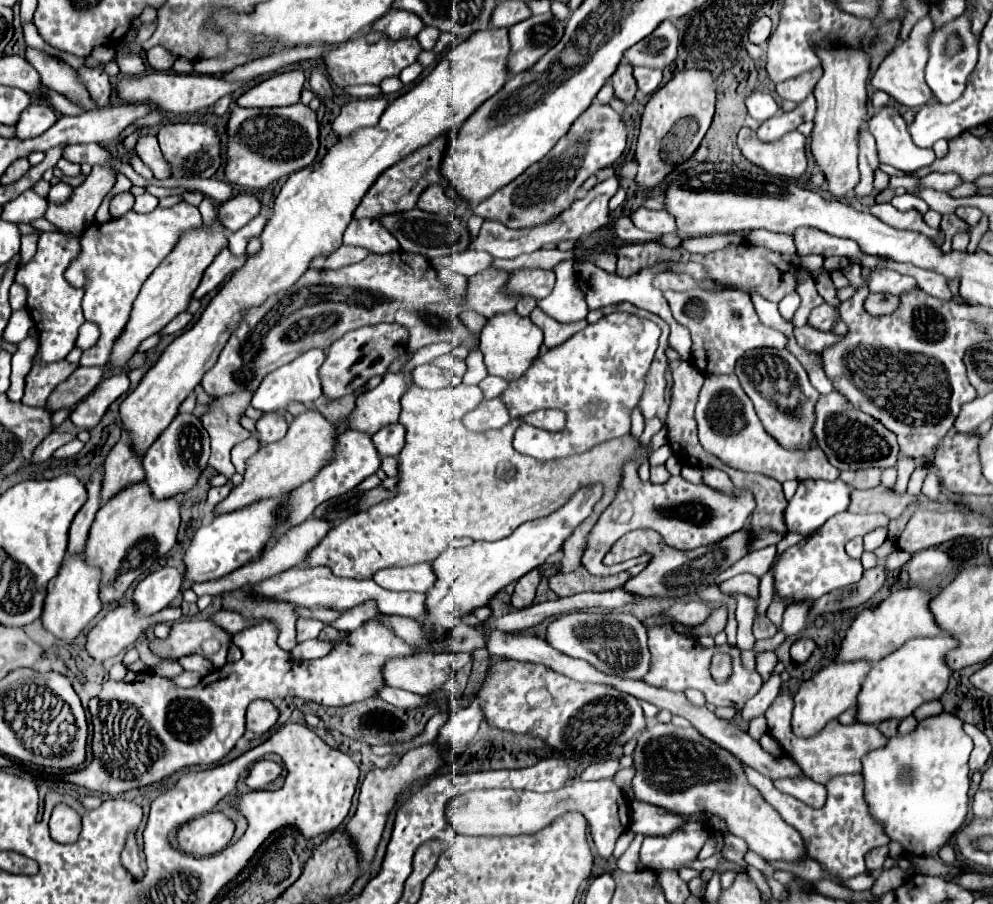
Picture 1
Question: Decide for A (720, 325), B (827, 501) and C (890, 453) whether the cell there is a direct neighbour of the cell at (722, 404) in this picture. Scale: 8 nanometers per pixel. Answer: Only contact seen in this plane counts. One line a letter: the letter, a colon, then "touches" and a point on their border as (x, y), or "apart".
A: touches (719, 374)
B: touches (819, 479)
C: touches (826, 456)

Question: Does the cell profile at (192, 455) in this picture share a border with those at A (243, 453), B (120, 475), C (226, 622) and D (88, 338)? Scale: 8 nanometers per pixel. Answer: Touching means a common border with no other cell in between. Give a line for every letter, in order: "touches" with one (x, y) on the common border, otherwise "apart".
A: apart
B: touches (143, 468)
C: apart
D: apart

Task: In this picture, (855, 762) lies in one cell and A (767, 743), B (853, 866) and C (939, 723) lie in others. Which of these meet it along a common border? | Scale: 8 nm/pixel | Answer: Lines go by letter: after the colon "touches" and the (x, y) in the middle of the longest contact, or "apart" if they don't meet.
A: touches (776, 742)
B: touches (842, 774)
C: touches (869, 752)

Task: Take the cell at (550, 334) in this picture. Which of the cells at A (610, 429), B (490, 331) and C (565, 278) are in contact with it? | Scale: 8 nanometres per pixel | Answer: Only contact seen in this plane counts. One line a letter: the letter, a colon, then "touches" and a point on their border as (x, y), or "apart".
A: touches (569, 337)
B: touches (538, 327)
C: touches (556, 319)

